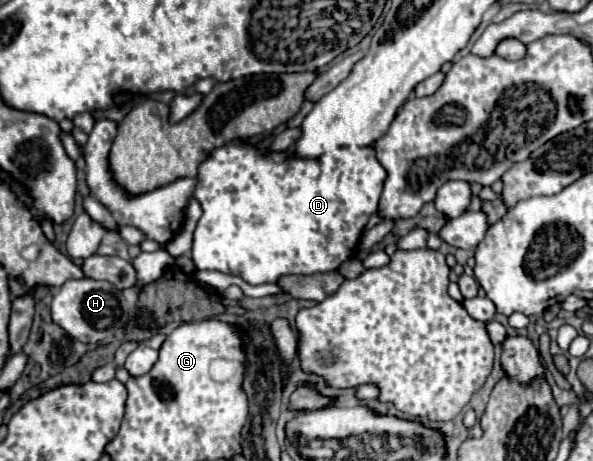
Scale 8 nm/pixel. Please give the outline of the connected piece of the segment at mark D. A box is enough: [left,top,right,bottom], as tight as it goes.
[192,139,386,285]

